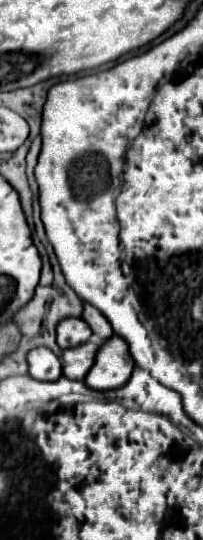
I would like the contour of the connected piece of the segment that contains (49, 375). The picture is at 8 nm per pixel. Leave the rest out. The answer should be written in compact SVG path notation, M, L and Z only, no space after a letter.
M37 347L27 355L29 375L39 381L57 381L63 375L61 359L47 347Z

